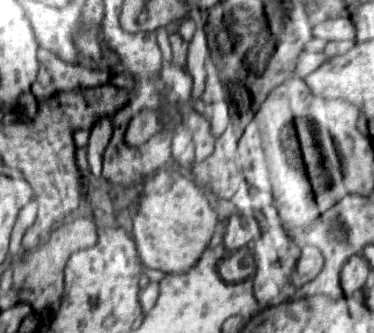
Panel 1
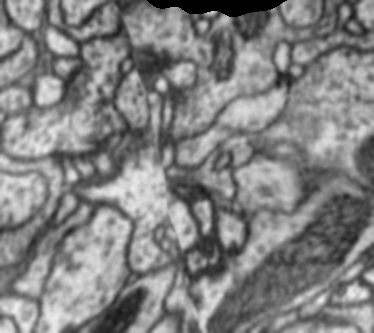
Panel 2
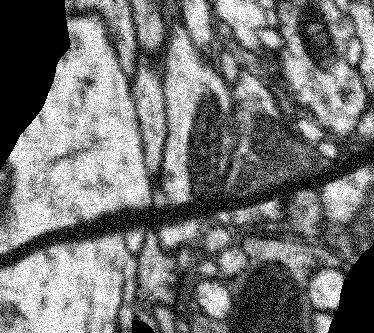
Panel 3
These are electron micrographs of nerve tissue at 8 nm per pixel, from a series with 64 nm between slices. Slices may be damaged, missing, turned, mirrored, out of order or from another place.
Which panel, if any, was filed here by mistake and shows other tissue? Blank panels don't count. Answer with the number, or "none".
3

